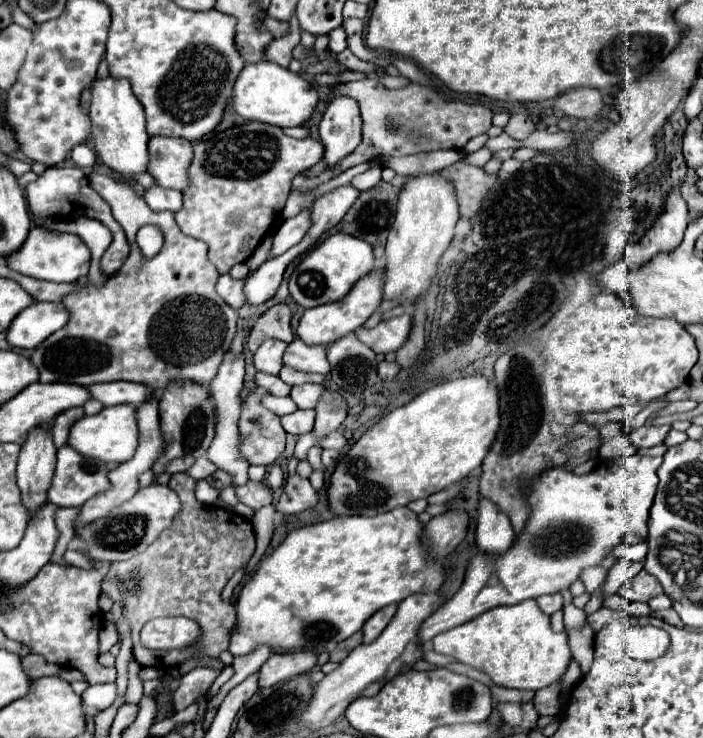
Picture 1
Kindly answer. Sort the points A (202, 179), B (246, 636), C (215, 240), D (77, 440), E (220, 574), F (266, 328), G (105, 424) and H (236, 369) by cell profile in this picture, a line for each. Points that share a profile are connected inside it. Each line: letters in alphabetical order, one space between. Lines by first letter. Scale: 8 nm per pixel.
A C
B
D G
E
F
H

